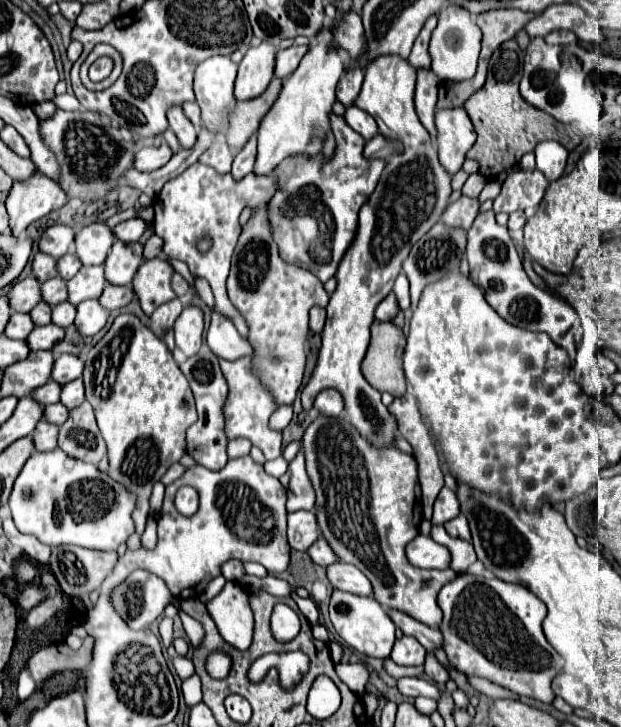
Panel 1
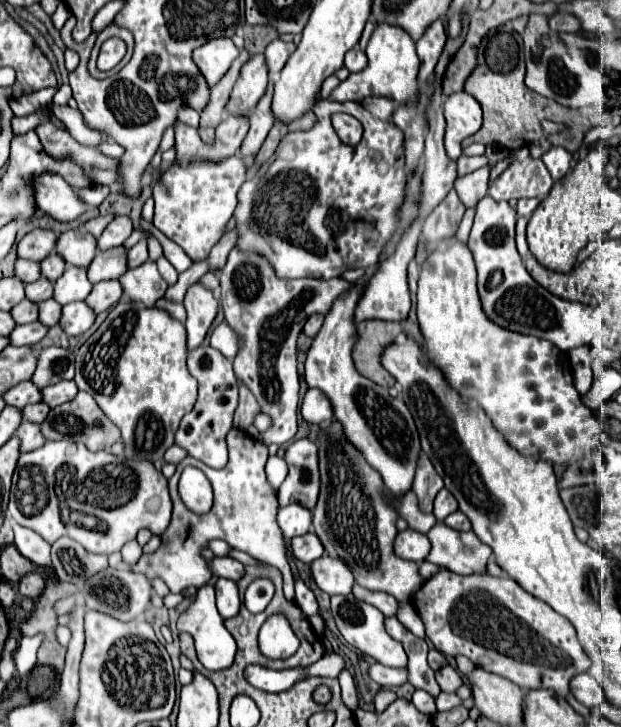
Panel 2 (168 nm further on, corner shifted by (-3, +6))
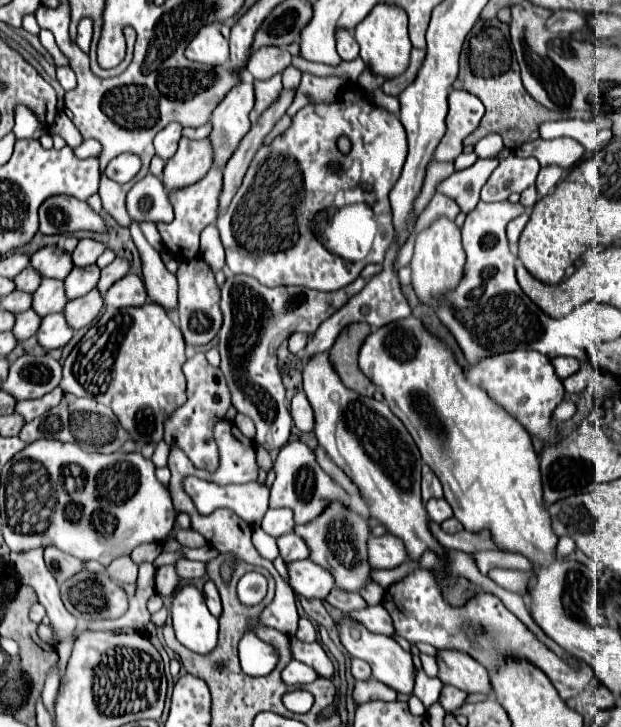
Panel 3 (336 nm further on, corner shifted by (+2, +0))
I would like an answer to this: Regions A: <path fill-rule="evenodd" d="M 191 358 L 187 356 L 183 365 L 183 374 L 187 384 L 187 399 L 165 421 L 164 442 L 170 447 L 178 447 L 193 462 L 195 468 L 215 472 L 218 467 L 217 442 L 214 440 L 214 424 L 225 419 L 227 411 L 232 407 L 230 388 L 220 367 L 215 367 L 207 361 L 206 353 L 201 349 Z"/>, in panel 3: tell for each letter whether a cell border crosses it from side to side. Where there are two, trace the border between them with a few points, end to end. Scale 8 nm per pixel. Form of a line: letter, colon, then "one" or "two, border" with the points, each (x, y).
A: one

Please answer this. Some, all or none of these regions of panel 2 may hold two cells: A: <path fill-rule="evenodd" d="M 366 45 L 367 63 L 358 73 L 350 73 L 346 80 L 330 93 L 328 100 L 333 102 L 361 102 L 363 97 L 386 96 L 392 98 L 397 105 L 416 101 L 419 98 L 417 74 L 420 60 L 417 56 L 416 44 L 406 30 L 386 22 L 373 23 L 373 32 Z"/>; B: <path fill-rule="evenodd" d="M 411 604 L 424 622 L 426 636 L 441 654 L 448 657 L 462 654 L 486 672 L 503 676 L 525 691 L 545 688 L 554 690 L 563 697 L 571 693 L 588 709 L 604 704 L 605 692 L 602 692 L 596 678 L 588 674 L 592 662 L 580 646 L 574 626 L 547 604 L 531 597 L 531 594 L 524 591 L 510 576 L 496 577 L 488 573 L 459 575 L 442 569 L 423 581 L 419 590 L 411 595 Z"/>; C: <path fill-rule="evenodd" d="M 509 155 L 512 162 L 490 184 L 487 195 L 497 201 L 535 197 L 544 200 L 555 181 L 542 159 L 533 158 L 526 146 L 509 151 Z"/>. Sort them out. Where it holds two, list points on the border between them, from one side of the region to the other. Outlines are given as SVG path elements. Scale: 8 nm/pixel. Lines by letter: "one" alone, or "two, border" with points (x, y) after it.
A: one
B: two, border (587, 672), (578, 673), (569, 682), (570, 692)
C: one

